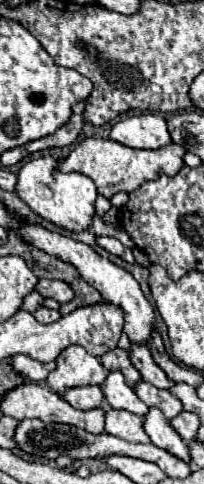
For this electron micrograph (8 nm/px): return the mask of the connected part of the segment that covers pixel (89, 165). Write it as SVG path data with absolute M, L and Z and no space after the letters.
M84 138L78 148L74 148L66 160L60 162L58 170L62 172L82 172L90 176L98 188L98 194L110 198L116 192L132 192L136 190L142 182L152 180L158 176L158 172L164 172L168 176L174 176L180 172L182 156L186 150L180 144L168 144L166 148L158 150L134 150L124 144L118 144L114 140L104 140L104 138Z

